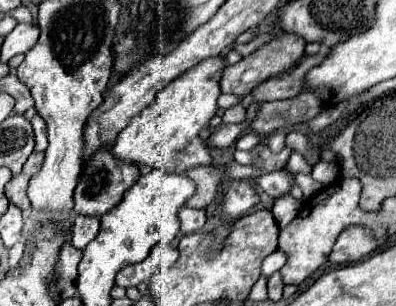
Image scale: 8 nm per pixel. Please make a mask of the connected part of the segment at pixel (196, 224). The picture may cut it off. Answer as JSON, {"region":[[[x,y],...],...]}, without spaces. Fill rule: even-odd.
{"region":[[[183,207],[181,213],[179,213],[179,221],[181,221],[181,233],[201,231],[203,225],[205,225],[205,211]]]}

